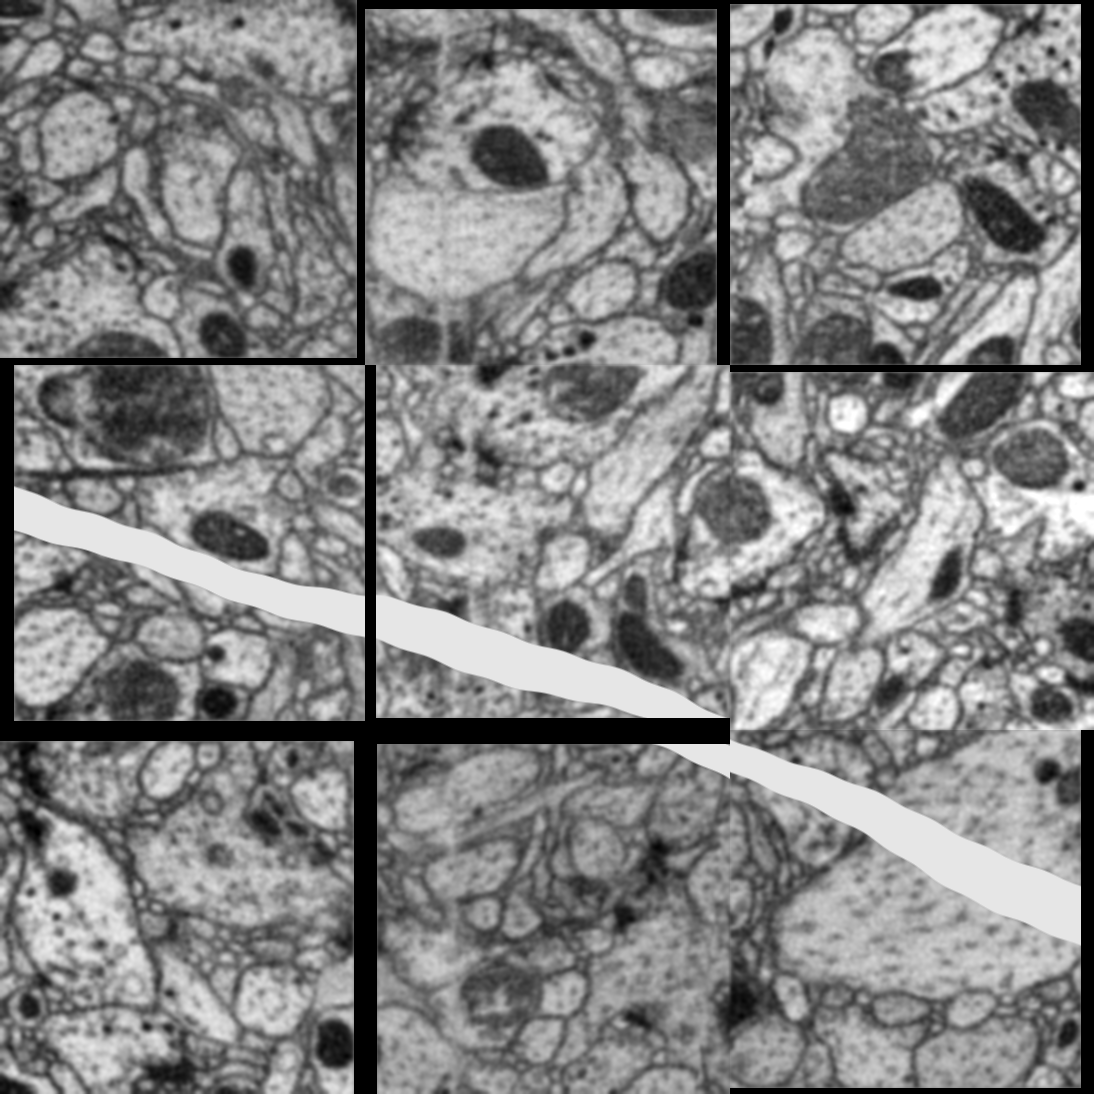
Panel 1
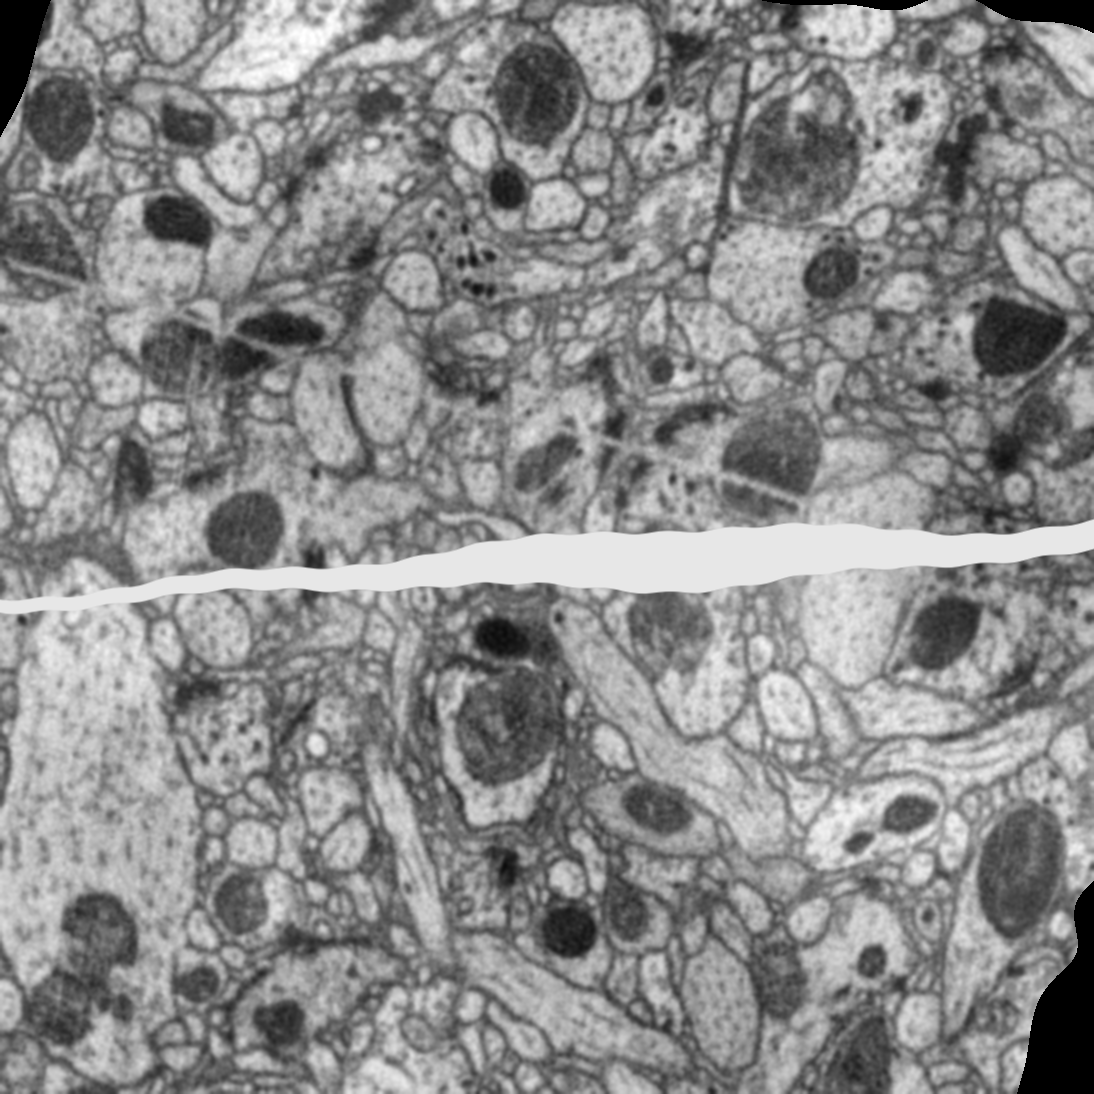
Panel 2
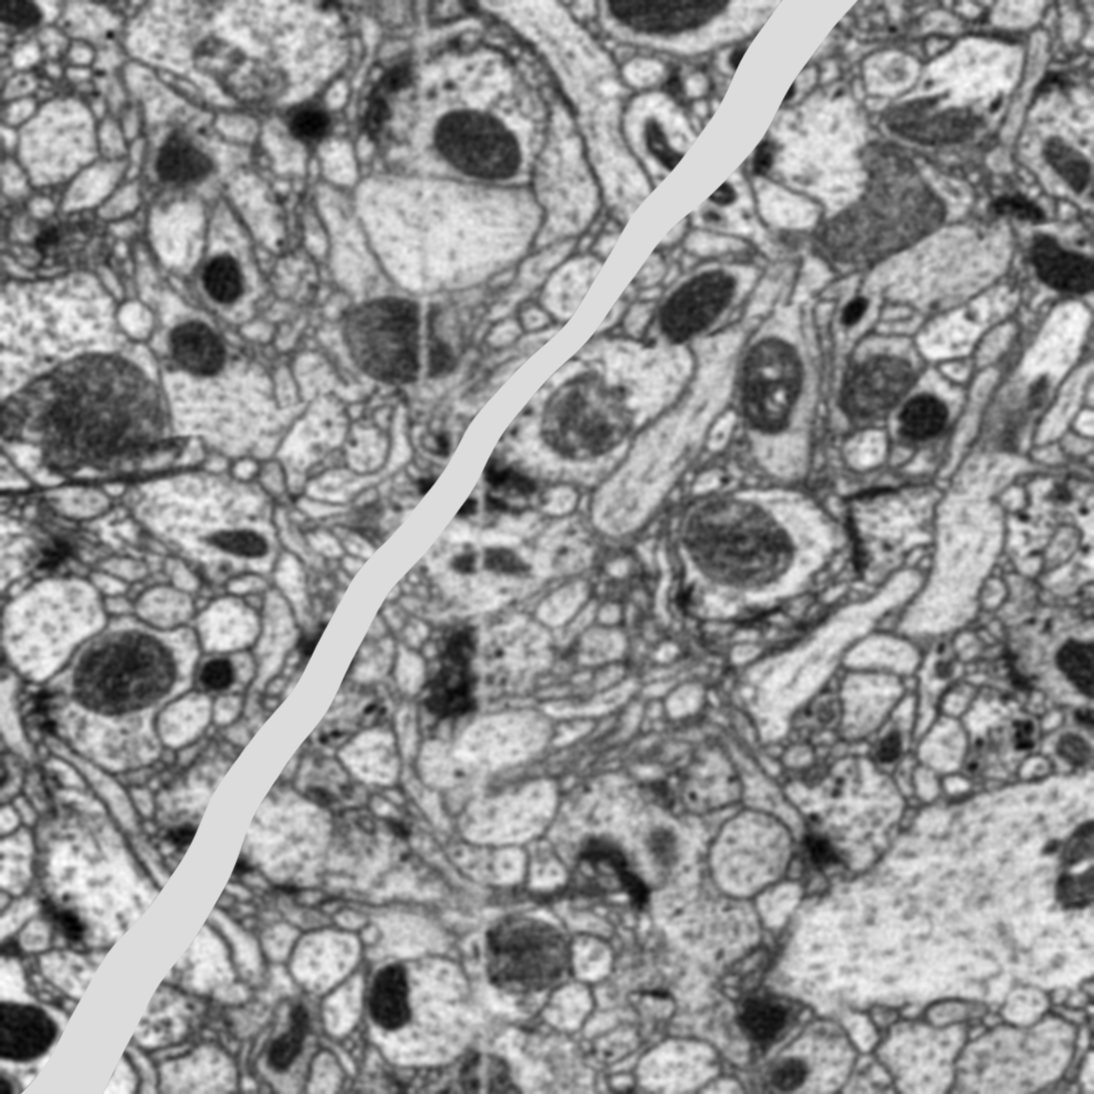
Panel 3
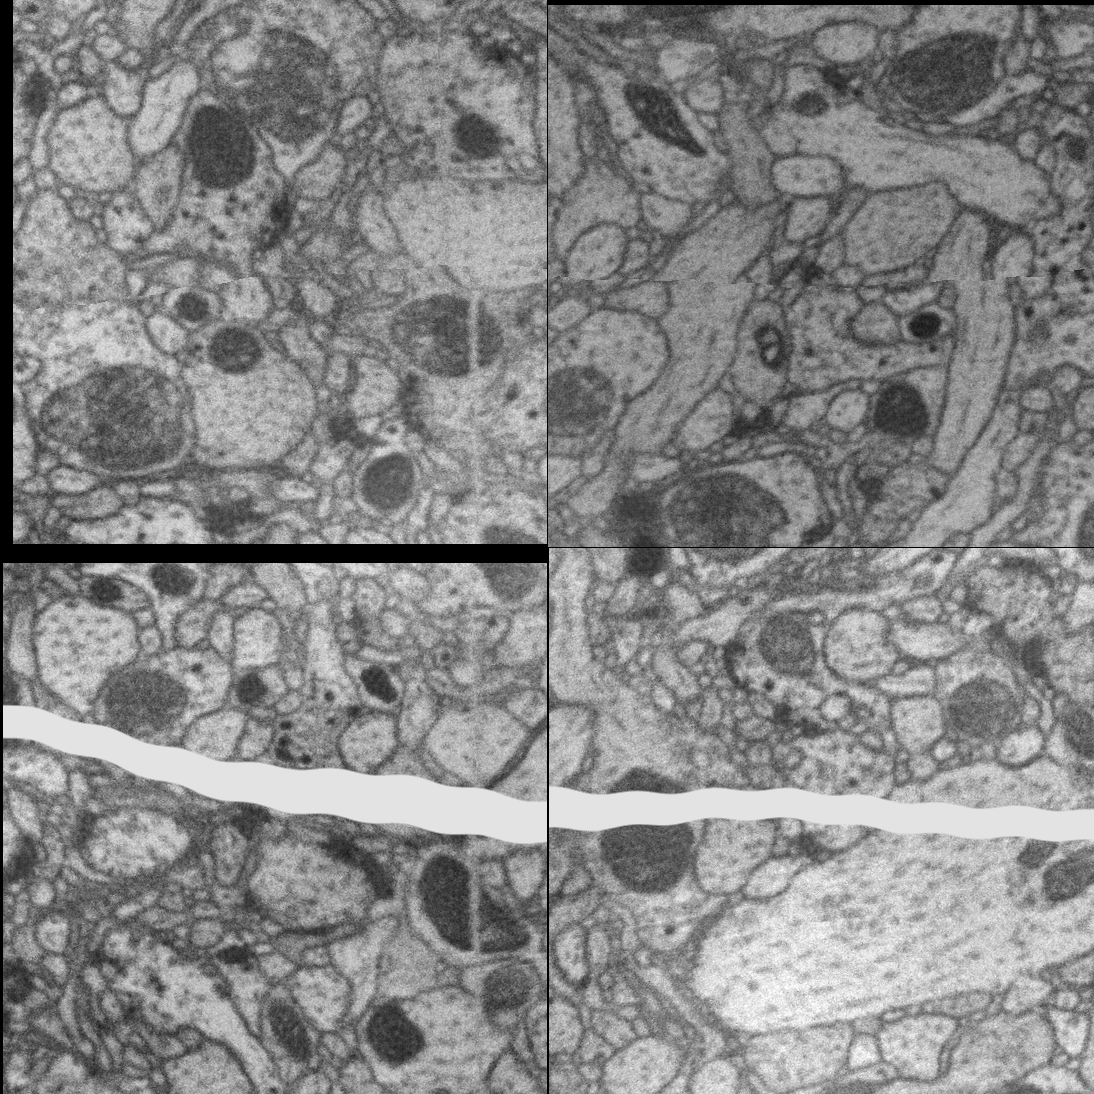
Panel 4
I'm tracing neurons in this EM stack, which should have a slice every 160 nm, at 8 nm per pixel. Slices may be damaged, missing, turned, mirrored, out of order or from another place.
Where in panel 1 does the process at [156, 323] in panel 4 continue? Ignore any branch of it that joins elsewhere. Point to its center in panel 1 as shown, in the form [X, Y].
[160, 298]

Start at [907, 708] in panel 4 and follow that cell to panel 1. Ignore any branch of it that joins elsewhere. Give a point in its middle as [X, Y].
[937, 712]

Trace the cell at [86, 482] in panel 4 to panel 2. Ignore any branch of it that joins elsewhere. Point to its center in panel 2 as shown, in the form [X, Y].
[762, 70]

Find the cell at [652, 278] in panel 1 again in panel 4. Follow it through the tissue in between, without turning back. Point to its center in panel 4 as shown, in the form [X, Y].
[652, 300]

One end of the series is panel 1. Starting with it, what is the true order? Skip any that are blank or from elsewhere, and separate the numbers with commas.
1, 3, 2, 4

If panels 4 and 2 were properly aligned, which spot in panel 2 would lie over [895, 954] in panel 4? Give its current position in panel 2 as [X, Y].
[62, 739]

